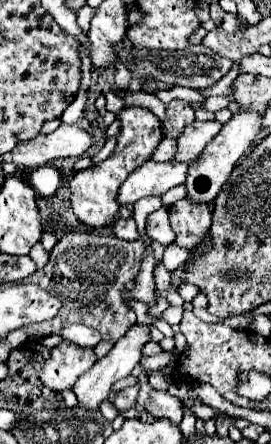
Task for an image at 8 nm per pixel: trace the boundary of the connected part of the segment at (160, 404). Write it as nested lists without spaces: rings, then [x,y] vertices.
[[[157,392],[151,394],[151,400],[147,402],[145,408],[149,414],[153,414],[157,418],[161,416],[161,418],[169,418],[173,422],[181,422],[181,418],[183,418],[183,404],[177,398],[167,396],[167,394],[163,394],[163,396],[157,396]]]

